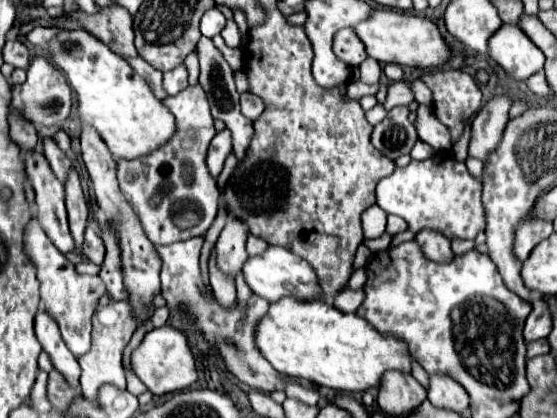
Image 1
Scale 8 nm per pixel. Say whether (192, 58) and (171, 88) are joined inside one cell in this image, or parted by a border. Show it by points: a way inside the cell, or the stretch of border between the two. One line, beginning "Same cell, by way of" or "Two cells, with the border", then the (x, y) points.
Two cells, with the border (184, 63), (188, 70), (189, 86)

